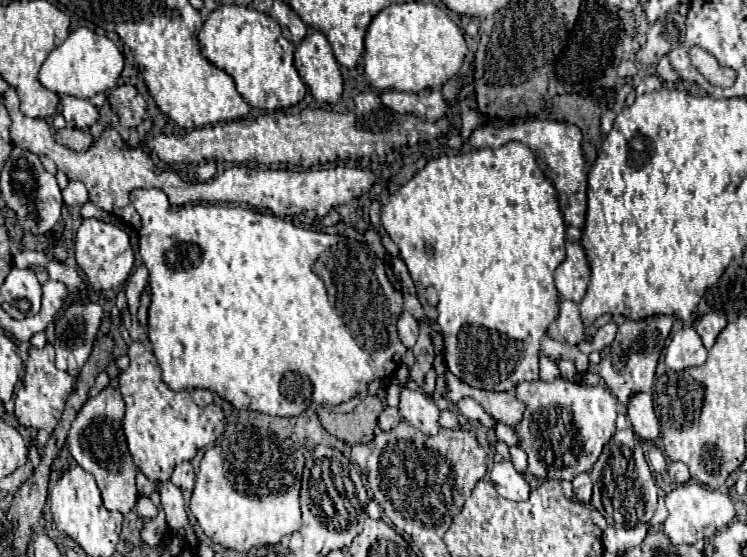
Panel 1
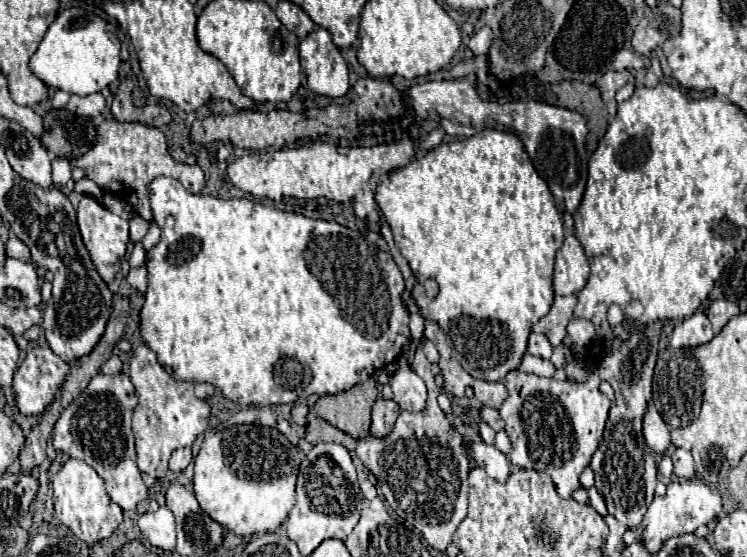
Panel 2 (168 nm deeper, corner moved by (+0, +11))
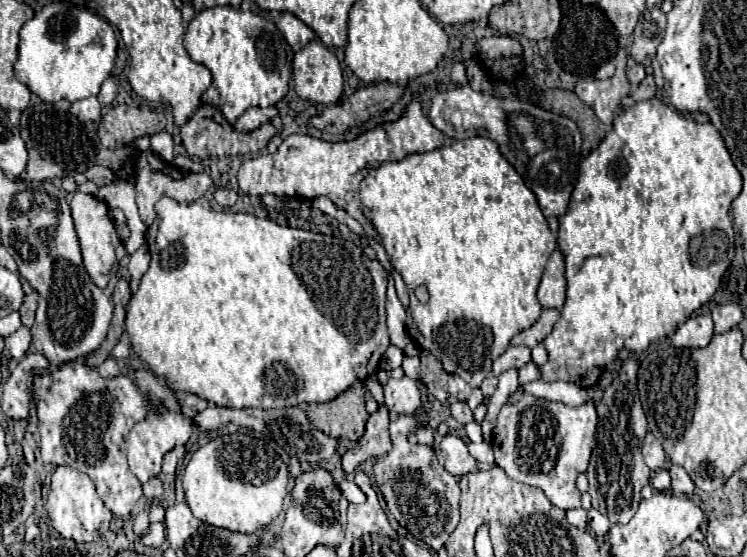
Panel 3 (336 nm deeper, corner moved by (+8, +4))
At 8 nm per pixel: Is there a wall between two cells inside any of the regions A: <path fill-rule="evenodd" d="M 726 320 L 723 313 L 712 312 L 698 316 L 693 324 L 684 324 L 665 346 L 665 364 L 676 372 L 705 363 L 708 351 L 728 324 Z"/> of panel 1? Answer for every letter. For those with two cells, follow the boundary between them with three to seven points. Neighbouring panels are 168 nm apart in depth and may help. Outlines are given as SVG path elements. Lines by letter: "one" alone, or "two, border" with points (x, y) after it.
A: two, border (693, 323), (694, 330), (707, 351)

